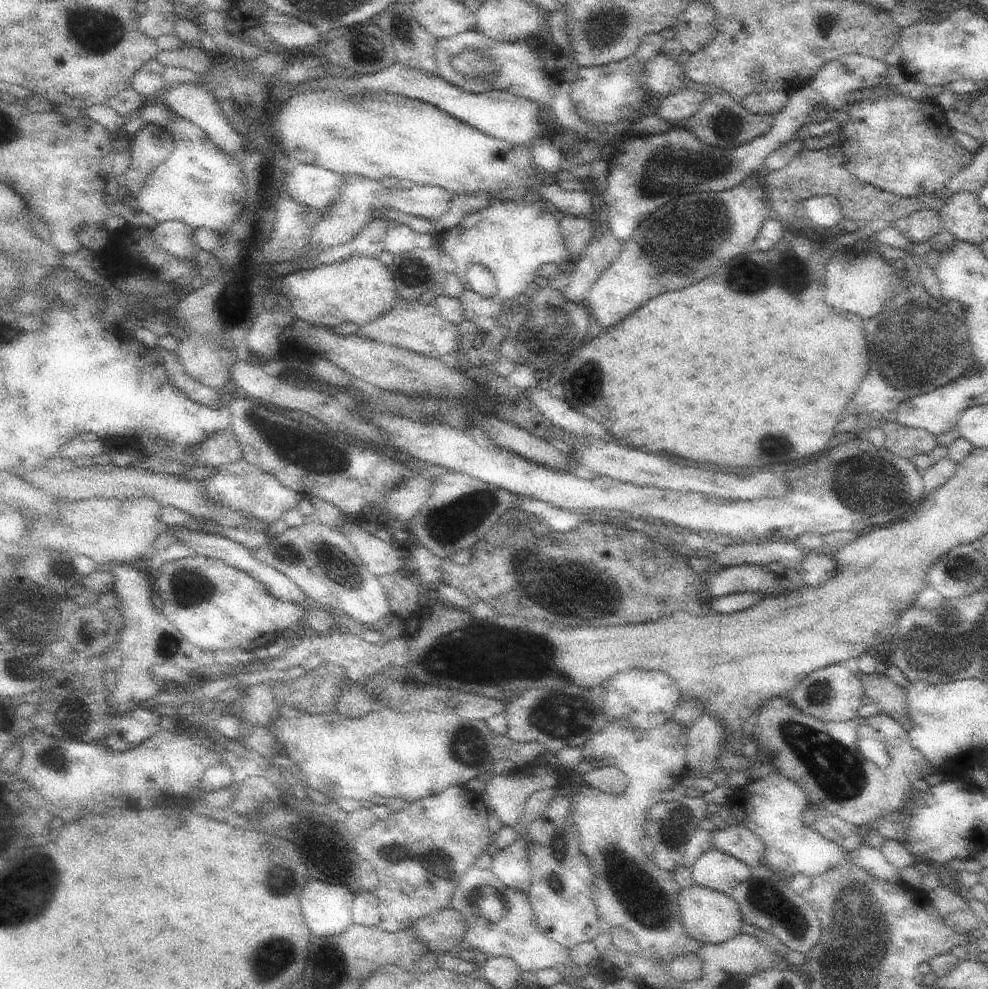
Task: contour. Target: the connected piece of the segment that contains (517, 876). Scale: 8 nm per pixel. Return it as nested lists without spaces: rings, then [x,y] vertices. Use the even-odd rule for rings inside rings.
[[[525,834],[493,856],[491,871],[502,884],[527,894],[531,887],[531,868]]]

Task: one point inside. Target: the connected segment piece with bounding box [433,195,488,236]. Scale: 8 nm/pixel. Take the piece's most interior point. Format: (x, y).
(462, 206)

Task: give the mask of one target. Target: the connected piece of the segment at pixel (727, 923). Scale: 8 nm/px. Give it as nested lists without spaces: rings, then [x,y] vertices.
[[[697,885],[681,890],[678,904],[681,912],[681,919],[686,932],[698,942],[708,944],[722,944],[733,939],[744,924],[741,910],[738,903],[726,894]]]

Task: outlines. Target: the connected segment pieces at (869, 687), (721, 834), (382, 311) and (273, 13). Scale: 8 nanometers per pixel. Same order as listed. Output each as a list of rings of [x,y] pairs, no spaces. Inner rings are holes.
[[[855,669],[857,677],[863,682],[867,701],[876,702],[882,713],[894,717],[906,728],[913,727],[913,720],[909,713],[906,688],[897,685],[887,674],[860,674]]]
[[[730,822],[714,833],[713,847],[744,862],[750,868],[763,864],[764,843],[744,825]]]
[[[354,255],[344,263],[311,264],[280,278],[279,288],[293,304],[293,315],[320,327],[354,322],[359,328],[390,312],[399,294],[392,273],[380,259]]]
[[[272,8],[260,19],[259,25],[278,47],[286,49],[300,51],[323,39],[315,26]]]

